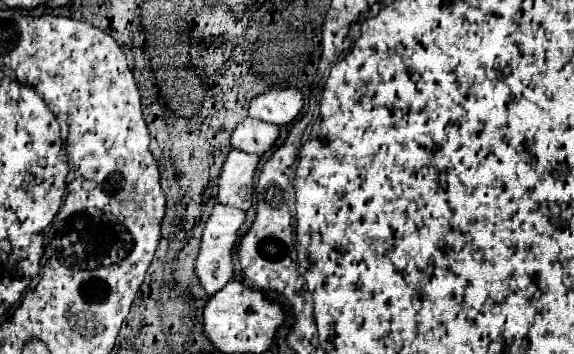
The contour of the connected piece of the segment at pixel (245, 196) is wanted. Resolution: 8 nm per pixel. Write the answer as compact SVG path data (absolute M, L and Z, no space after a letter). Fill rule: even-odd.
M233 149L221 167L217 201L237 209L249 209L257 163L259 163L257 155L249 155L239 149Z

